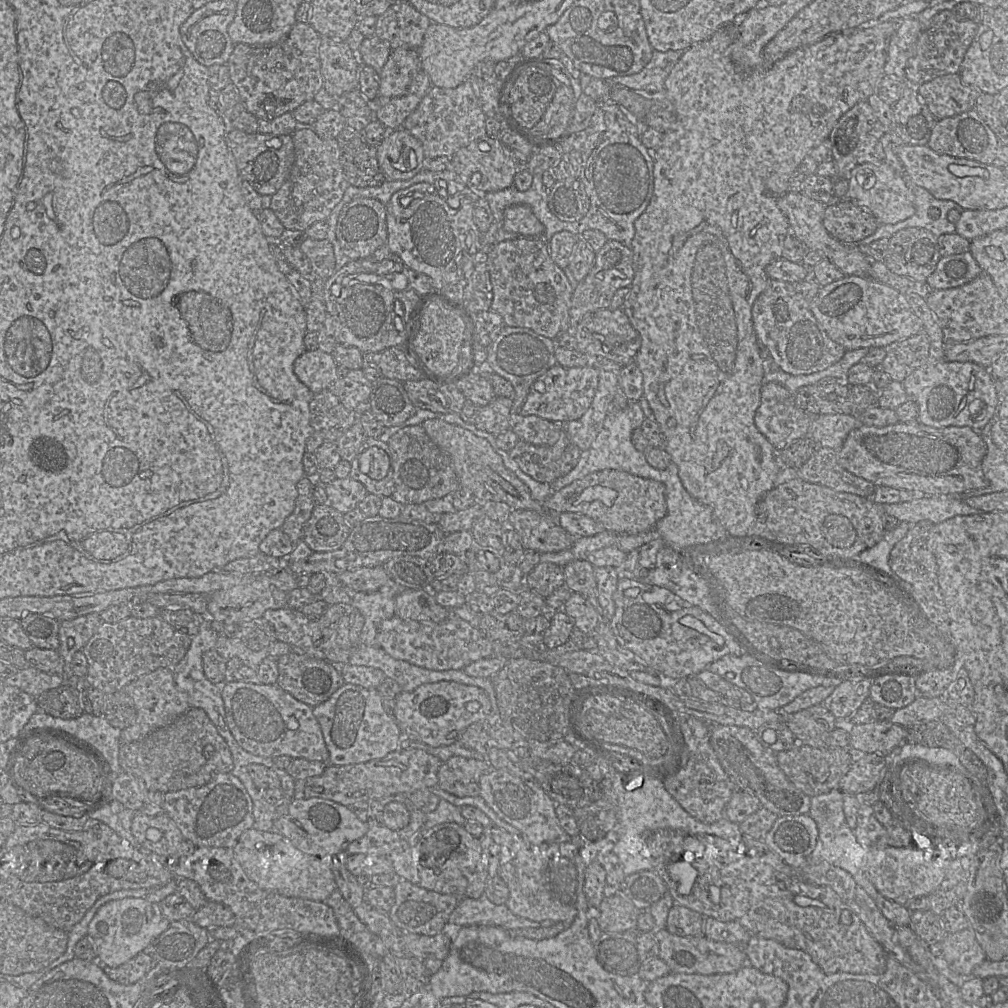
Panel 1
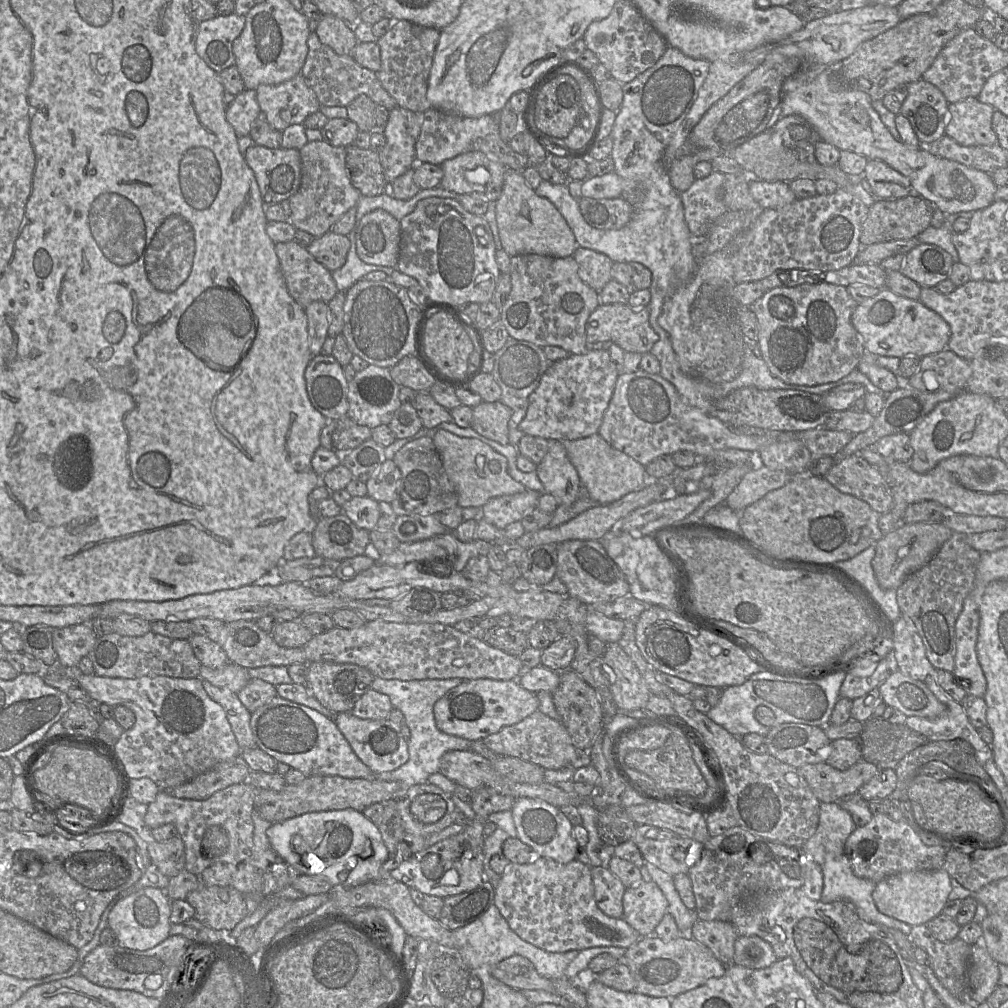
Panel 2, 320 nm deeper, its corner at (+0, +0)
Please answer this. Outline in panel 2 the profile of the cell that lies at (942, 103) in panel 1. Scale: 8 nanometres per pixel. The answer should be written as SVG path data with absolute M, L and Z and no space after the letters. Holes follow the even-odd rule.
M974 97L950 103L945 135L962 146L996 144L998 139L992 128L994 111Z

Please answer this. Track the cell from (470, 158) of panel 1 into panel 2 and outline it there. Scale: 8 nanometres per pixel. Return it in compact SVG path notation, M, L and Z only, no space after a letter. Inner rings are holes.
M480 151L462 153L444 161L440 166L443 169L440 187L456 194L469 194L488 202L496 201L500 197L504 185L504 176L508 169L496 158L490 158Z

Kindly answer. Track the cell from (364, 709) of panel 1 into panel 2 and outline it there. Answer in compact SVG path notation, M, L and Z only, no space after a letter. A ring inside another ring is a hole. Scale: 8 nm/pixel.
M350 712L334 715L334 722L357 757L374 773L391 772L408 761L407 741L399 733L399 726L388 720L365 720Z

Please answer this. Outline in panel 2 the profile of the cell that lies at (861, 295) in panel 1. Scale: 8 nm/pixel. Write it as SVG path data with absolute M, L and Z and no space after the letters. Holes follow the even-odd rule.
M882 288L876 296L859 303L852 314L851 322L863 340L865 351L880 356L922 358L935 354L947 348L951 334L950 326L938 313L927 308L920 300L908 299L888 288Z

